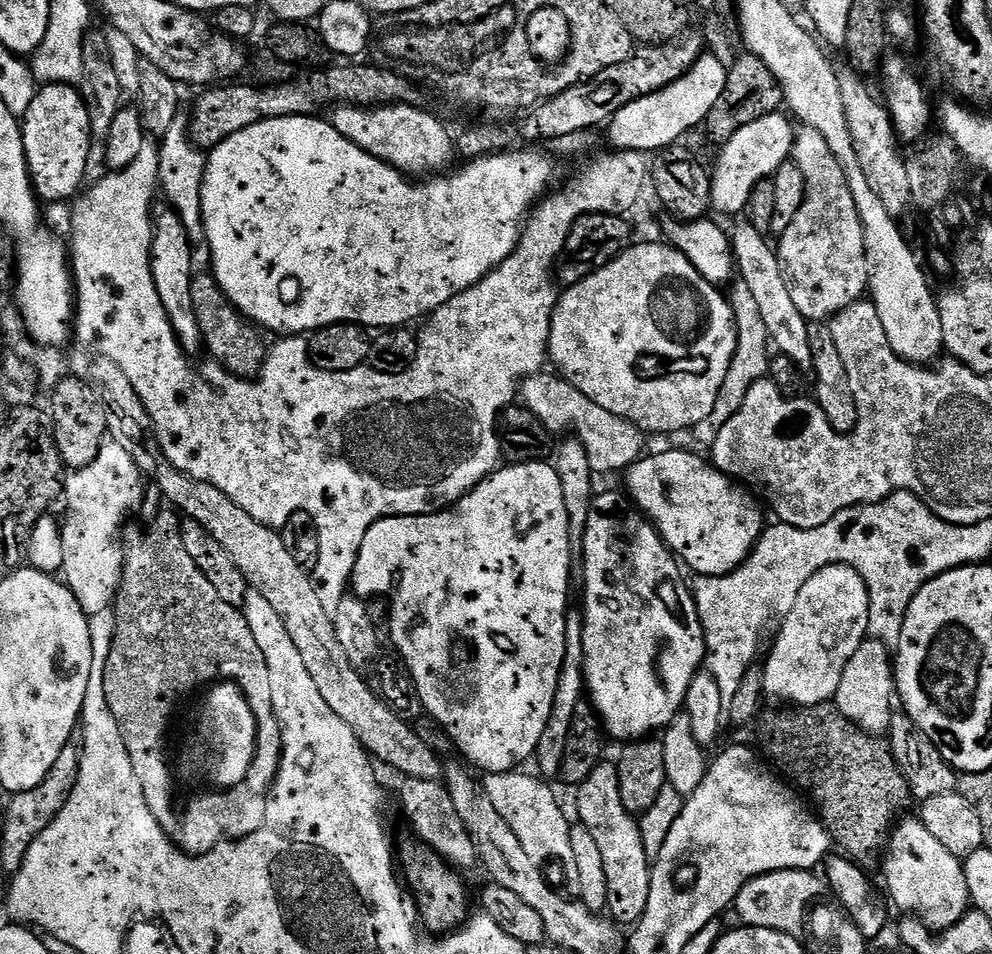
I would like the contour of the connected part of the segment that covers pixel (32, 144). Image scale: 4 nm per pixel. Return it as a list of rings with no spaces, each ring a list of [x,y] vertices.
[[[69,83],[43,85],[30,102],[28,112],[22,117],[22,135],[28,174],[32,178],[32,187],[37,197],[41,201],[68,199],[71,201],[81,191],[80,183],[83,182],[84,171],[88,168],[88,147],[94,143],[90,118],[83,96]]]

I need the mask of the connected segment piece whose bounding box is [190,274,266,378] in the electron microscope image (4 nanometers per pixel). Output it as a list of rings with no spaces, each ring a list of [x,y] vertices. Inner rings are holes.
[[[211,274],[193,275],[190,295],[193,298],[193,312],[203,336],[203,347],[214,359],[220,360],[219,367],[231,376],[252,378],[259,373],[264,363],[266,344],[263,344],[250,327],[249,321],[228,301],[228,295],[220,289],[220,283]]]

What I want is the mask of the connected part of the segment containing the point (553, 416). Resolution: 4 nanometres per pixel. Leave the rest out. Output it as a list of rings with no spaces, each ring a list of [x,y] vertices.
[[[537,374],[523,377],[518,388],[518,400],[523,407],[527,408],[536,417],[541,429],[549,428],[552,432],[564,432],[567,428],[576,428],[575,435],[586,450],[589,465],[593,473],[620,472],[632,467],[637,460],[641,459],[645,451],[645,433],[624,420],[620,416],[610,414],[610,410],[602,410],[590,398],[579,392],[577,388],[568,383],[559,375],[544,376]]]

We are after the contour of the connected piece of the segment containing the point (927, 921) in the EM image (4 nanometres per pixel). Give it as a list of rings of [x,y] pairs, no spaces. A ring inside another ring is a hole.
[[[918,818],[901,819],[891,829],[888,853],[884,856],[884,888],[904,914],[911,914],[931,930],[947,930],[970,908],[964,865]]]

